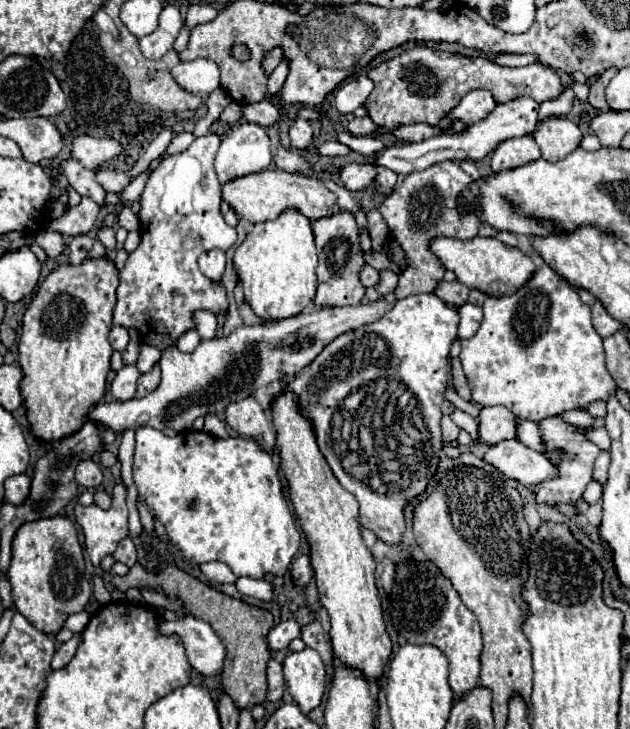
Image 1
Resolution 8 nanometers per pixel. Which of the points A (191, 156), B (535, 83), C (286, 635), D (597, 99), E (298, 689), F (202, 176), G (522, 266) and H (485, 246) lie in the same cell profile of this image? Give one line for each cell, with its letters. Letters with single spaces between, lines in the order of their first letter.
A F
B
C
D
E
G H

